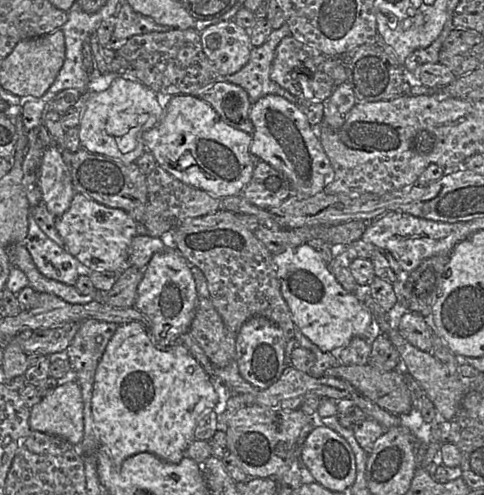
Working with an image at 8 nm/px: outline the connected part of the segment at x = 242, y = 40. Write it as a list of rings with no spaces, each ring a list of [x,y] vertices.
[[[234,20],[222,21],[206,27],[200,32],[203,52],[214,66],[220,77],[226,77],[240,71],[249,61],[252,45],[249,30],[236,24]]]

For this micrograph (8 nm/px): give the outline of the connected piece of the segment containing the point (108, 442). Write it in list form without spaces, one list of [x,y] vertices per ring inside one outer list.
[[[129,322],[117,327],[98,363],[91,408],[99,442],[108,448],[114,469],[120,471],[126,458],[141,452],[152,453],[171,464],[179,463],[195,439],[197,422],[217,403],[218,395],[209,375],[185,346],[172,343],[160,348],[151,339],[150,329],[139,322]]]

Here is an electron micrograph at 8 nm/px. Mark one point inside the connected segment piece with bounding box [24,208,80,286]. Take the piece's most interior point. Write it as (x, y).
(54, 262)

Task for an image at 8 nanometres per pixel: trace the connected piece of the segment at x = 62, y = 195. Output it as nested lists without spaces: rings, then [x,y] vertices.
[[[55,145],[43,151],[40,188],[42,201],[55,218],[69,209],[76,191],[73,187],[70,168]]]

